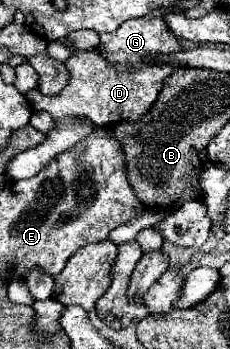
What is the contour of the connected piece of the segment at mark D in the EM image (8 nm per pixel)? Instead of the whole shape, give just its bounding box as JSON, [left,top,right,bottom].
[26,50,178,126]

